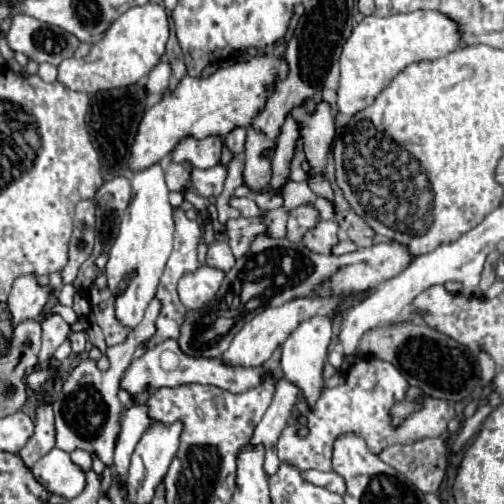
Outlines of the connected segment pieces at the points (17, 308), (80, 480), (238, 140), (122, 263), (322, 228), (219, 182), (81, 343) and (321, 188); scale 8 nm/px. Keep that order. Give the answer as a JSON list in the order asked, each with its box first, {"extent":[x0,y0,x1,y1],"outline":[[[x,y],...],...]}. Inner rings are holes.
[{"extent":[8,272,62,328],"outline":[[[59,272],[49,276],[47,286],[41,286],[36,282],[36,276],[20,276],[14,282],[14,288],[8,296],[8,312],[12,316],[12,326],[16,328],[20,322],[34,318],[42,312],[50,292],[62,284],[62,277]]]},{"extent":[32,448,86,500],"outline":[[[52,448],[46,456],[42,456],[34,464],[32,472],[50,494],[60,494],[68,500],[76,498],[86,486],[86,474],[82,468],[70,460],[70,454],[58,448]]]},{"extent":[226,128,246,154],"outline":[[[234,128],[228,136],[226,136],[226,148],[232,154],[240,154],[244,150],[244,140],[246,140],[246,128]]]},{"extent":[106,166,174,328],"outline":[[[150,166],[146,170],[136,172],[132,178],[132,192],[134,194],[130,206],[122,214],[120,234],[108,252],[108,264],[106,264],[108,286],[116,296],[114,302],[116,318],[126,328],[136,328],[142,322],[146,306],[156,296],[160,276],[172,252],[172,232],[174,232],[172,206],[168,202],[170,190],[164,182],[162,166]],[[120,282],[126,282],[126,288],[122,292],[118,290]]]},{"extent":[304,220,338,254],"outline":[[[322,220],[314,230],[304,236],[306,248],[318,254],[332,254],[332,248],[338,244],[338,224],[334,220]]]},{"extent":[190,164,226,198],"outline":[[[222,164],[212,166],[210,170],[190,168],[190,186],[204,198],[220,196],[226,180],[226,168]]]},{"extent":[68,332,86,352],"outline":[[[70,332],[68,340],[72,344],[72,352],[82,352],[86,348],[86,334],[84,332]]]},{"extent":[307,176,334,202],"outline":[[[314,176],[307,179],[310,189],[320,197],[328,198],[334,202],[334,192],[325,176]]]}]

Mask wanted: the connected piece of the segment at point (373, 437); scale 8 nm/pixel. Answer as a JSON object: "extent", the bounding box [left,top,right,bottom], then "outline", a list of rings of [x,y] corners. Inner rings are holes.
{"extent":[278,358,456,470],"outline":[[[362,358],[356,364],[352,364],[346,372],[344,384],[336,388],[324,388],[318,400],[310,406],[304,398],[298,400],[294,406],[292,418],[288,420],[280,440],[278,440],[278,458],[282,462],[288,462],[296,466],[298,470],[330,470],[332,460],[332,448],[338,438],[338,434],[358,434],[366,440],[368,450],[372,454],[380,454],[386,450],[386,446],[394,444],[410,444],[422,438],[440,436],[446,430],[448,420],[456,416],[454,408],[446,400],[436,400],[430,396],[420,396],[420,406],[414,414],[410,414],[402,424],[394,426],[390,418],[390,410],[396,402],[402,402],[406,398],[406,390],[410,384],[406,378],[386,360],[380,358]],[[300,418],[306,418],[308,434],[298,434],[300,430]]]}

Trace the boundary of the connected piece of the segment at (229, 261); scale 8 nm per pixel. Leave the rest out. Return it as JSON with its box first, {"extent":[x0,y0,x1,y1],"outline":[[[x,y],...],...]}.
{"extent":[206,240,234,272],"outline":[[[214,240],[214,242],[208,246],[206,264],[228,272],[228,270],[234,266],[234,256],[232,256],[232,252],[230,252],[230,246],[228,246],[226,242]]]}

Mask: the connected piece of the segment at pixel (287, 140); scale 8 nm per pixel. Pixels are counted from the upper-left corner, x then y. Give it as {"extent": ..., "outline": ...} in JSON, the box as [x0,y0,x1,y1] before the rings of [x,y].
{"extent":[272,114,298,188],"outline":[[[290,114],[290,118],[286,118],[286,122],[282,124],[282,132],[278,136],[276,142],[276,150],[272,156],[272,188],[280,188],[286,178],[290,176],[290,162],[292,162],[292,154],[294,154],[294,144],[298,140],[298,122],[294,120],[294,116]]]}

